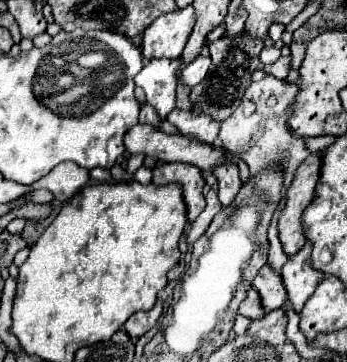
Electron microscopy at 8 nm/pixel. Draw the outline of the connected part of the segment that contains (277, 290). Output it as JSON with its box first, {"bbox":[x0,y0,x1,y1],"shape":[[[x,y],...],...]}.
{"bbox":[253,264,287,312],"shape":[[[265,264],[259,270],[257,278],[253,280],[253,288],[259,290],[261,300],[263,300],[263,308],[267,312],[271,312],[275,308],[281,308],[287,302],[287,290],[283,288],[281,274],[275,272],[269,264]]]}

